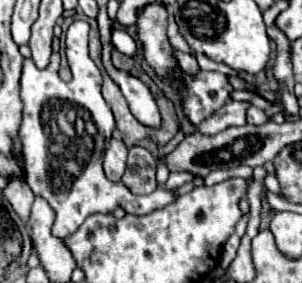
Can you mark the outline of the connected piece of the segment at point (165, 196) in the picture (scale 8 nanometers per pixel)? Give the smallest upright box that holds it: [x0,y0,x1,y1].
[18,21,176,239]

